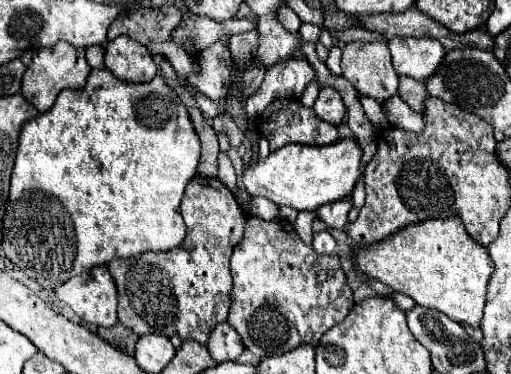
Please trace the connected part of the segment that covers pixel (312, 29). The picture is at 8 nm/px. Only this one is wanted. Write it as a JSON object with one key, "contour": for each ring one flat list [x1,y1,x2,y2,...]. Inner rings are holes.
{"contour":[[302,24,300,26,300,40,304,42,304,44,308,44,308,42,312,42,312,44,318,44,320,40,320,28,318,26,310,26,310,24]]}

